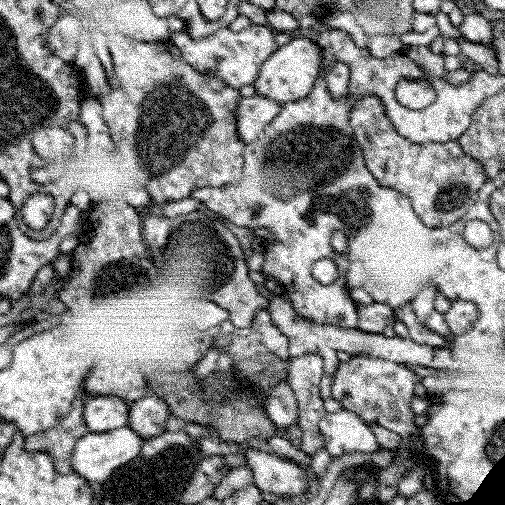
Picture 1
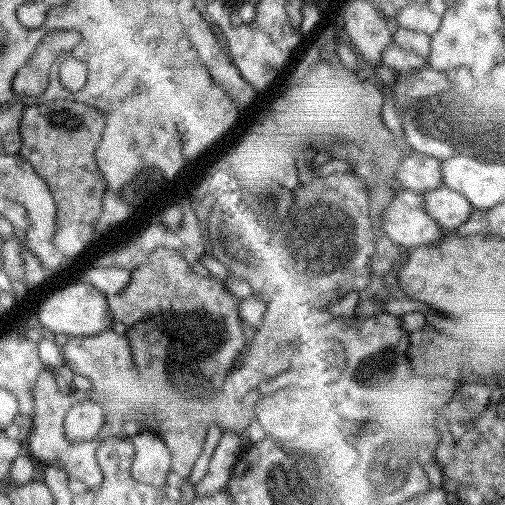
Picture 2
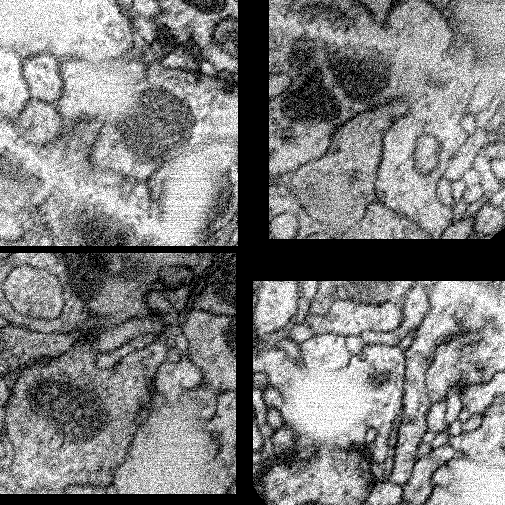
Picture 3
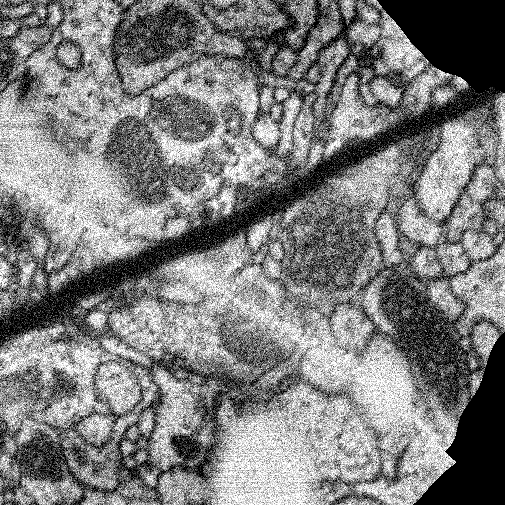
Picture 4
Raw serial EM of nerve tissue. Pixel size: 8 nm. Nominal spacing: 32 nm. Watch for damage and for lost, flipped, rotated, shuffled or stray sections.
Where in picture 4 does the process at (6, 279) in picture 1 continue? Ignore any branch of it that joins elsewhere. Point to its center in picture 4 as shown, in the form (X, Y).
(184, 428)

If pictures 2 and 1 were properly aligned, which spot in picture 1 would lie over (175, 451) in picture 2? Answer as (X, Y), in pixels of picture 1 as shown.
(130, 44)

